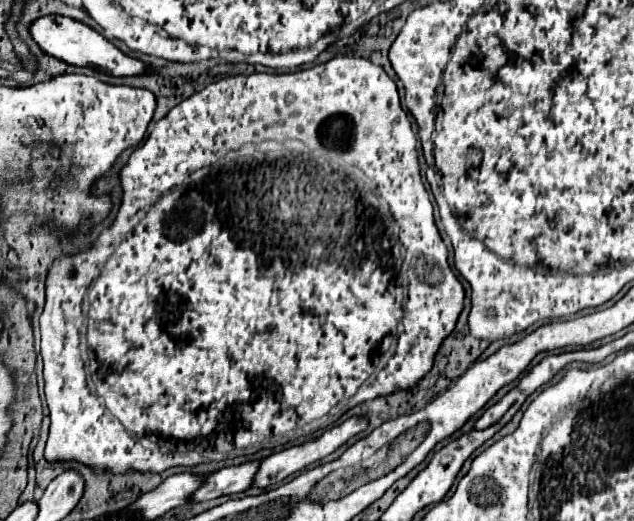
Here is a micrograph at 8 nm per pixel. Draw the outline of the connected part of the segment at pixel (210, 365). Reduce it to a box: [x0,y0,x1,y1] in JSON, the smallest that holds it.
[40,57,464,475]

